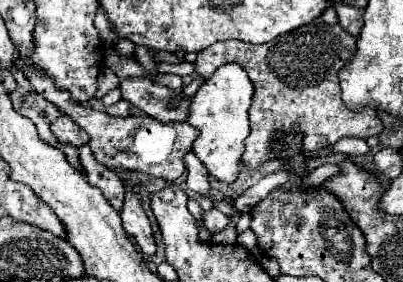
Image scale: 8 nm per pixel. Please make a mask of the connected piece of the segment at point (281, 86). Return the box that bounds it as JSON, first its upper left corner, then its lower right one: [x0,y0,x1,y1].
[195,20,383,168]

